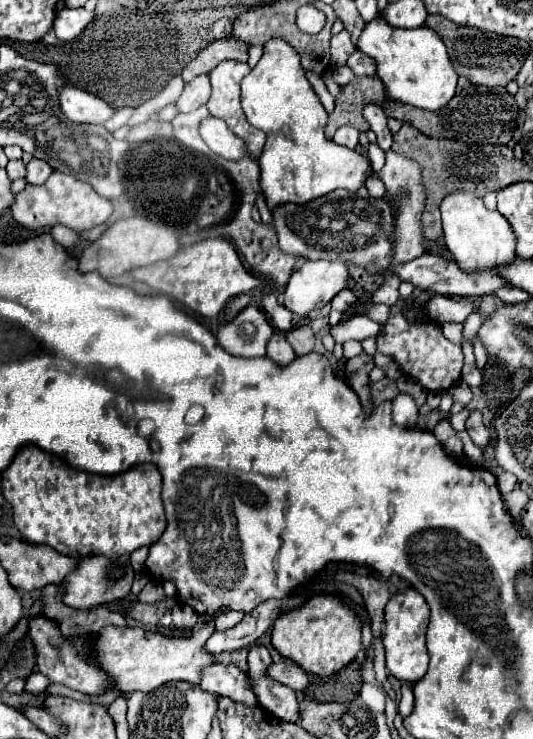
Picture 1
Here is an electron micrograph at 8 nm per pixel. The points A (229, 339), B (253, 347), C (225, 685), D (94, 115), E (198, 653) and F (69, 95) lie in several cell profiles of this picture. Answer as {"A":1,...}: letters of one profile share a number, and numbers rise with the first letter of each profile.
{"A":1,"B":1,"C":2,"D":3,"E":4,"F":3}

